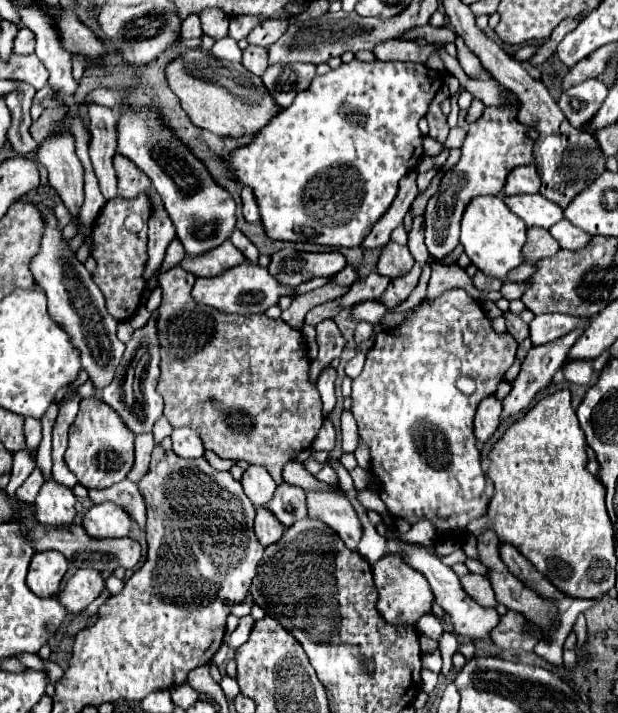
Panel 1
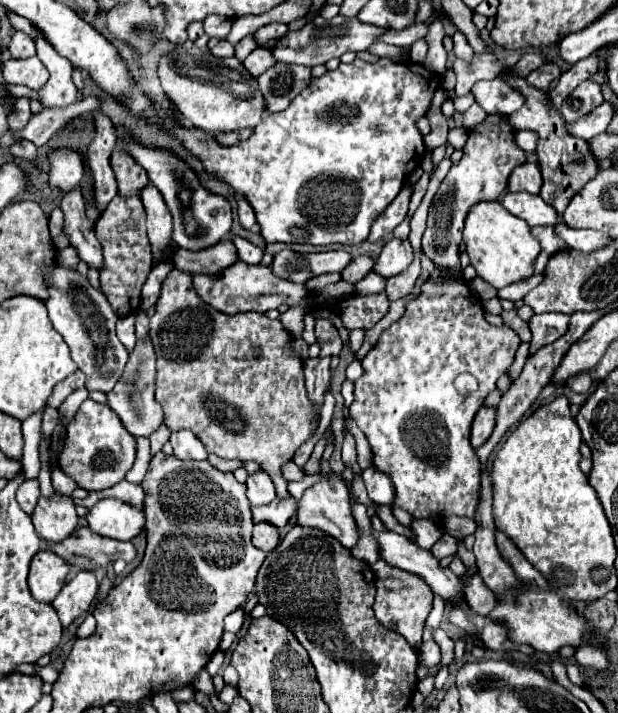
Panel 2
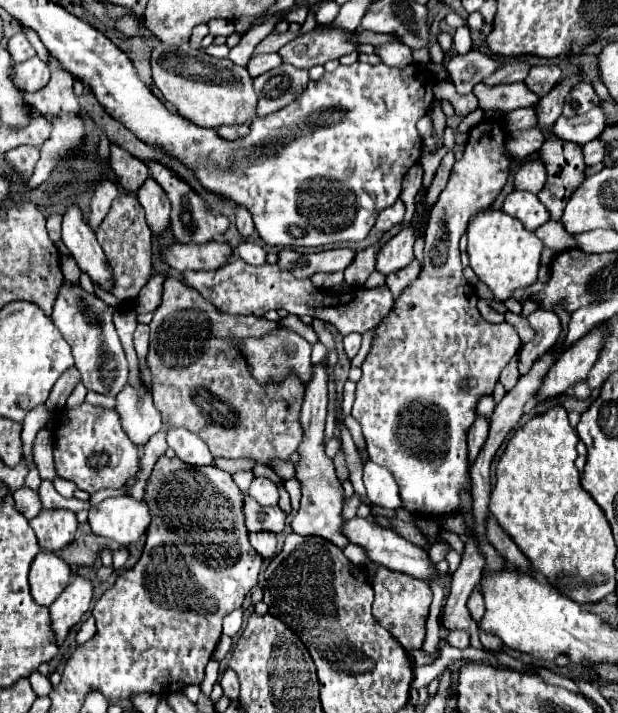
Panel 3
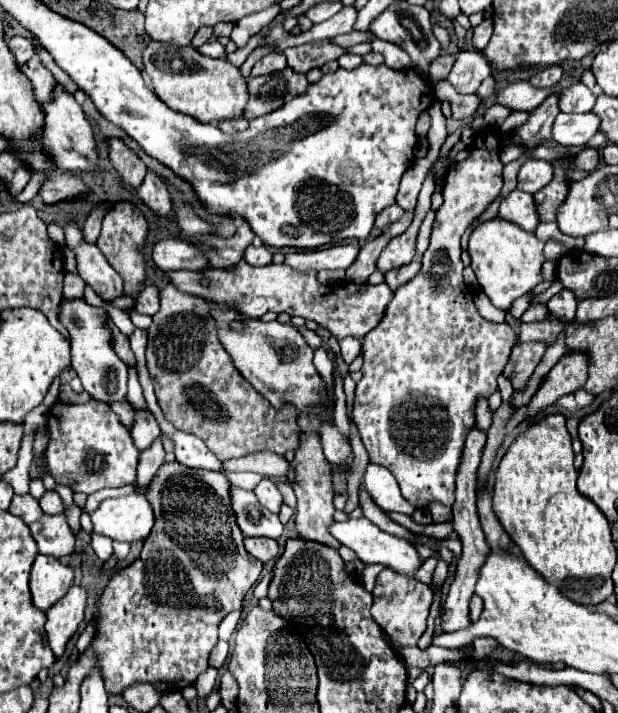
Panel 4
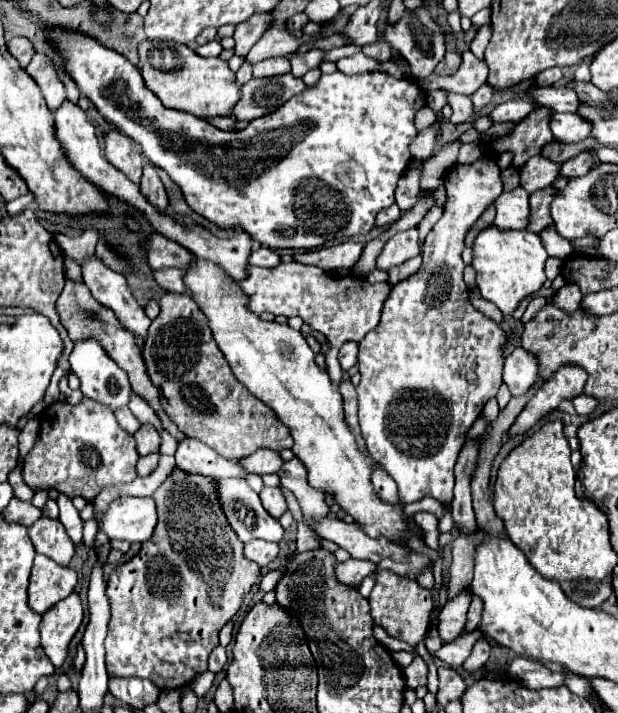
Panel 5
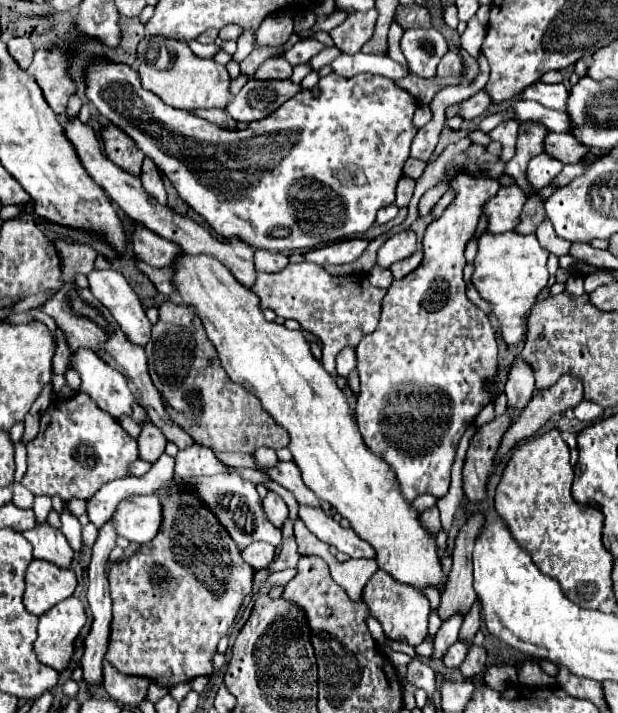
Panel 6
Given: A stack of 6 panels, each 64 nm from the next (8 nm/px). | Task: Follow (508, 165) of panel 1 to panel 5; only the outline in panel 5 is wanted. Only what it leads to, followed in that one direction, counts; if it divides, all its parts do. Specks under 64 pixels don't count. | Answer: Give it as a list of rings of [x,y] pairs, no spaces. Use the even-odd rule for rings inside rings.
[[[486,154],[472,164],[456,164],[446,176],[444,186],[444,214],[426,238],[422,250],[422,268],[406,282],[400,282],[392,288],[382,310],[380,324],[360,342],[358,354],[362,374],[362,380],[356,386],[360,430],[370,458],[396,480],[402,502],[418,502],[426,496],[432,496],[444,504],[452,502],[454,464],[462,450],[462,430],[466,440],[466,432],[482,412],[484,404],[496,396],[502,384],[504,346],[508,342],[508,334],[470,304],[468,288],[462,280],[464,262],[460,258],[468,228],[502,194],[500,168],[494,156]]]

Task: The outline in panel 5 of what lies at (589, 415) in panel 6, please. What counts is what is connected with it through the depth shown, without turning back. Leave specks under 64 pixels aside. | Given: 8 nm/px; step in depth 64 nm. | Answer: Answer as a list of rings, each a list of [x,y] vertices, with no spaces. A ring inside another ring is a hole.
[[[578,394],[578,398],[574,398],[574,406],[578,414],[590,414],[596,408],[596,398],[588,396],[588,394]]]

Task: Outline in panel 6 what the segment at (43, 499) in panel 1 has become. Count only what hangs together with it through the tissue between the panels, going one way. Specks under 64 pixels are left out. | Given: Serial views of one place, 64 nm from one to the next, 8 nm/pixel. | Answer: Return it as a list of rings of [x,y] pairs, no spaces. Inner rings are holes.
[[[48,522],[36,524],[32,530],[24,532],[24,538],[32,544],[34,558],[48,560],[60,568],[70,566],[70,562],[74,558],[74,550],[70,548],[70,544],[60,528],[54,528]]]

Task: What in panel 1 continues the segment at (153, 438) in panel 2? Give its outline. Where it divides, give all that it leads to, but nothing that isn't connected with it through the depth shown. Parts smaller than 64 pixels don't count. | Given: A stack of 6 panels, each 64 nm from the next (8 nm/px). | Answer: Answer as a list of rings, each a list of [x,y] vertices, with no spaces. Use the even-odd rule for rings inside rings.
[[[162,416],[156,424],[154,424],[154,438],[156,438],[156,444],[160,444],[162,442],[162,438],[166,438],[166,436],[170,436],[172,434],[172,426],[170,426],[170,422],[168,422],[168,418],[166,416]]]

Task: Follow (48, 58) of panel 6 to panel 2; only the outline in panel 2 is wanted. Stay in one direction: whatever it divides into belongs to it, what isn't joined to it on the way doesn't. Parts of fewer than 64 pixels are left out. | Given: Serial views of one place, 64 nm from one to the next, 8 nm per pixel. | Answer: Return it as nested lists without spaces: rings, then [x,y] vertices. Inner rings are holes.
[[[36,56],[32,58],[6,58],[2,62],[2,74],[4,80],[10,84],[24,84],[32,90],[40,90],[46,84],[48,70],[38,62]]]

